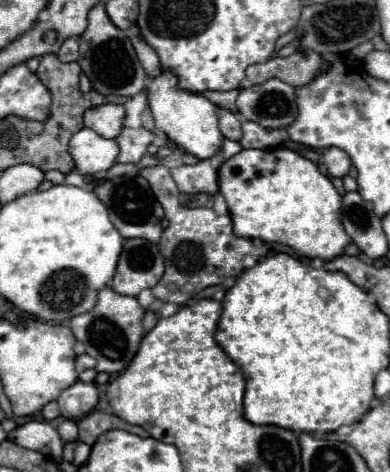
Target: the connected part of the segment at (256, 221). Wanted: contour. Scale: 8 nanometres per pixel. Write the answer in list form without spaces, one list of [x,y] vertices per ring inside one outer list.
[[[278,147],[270,151],[242,149],[218,171],[218,187],[224,195],[234,233],[238,237],[282,243],[298,255],[334,259],[352,241],[340,221],[342,197],[316,163],[296,151]]]

